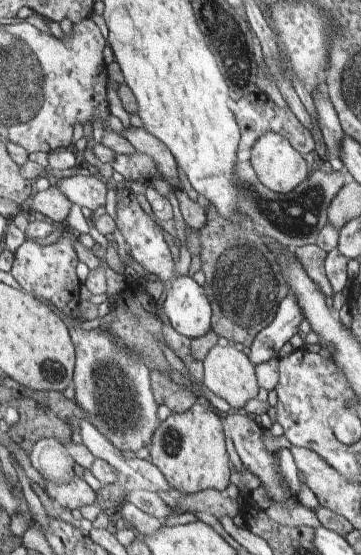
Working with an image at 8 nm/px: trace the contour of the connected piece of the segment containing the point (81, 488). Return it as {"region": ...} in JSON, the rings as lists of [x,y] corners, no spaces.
{"region":[[[75,476],[72,481],[66,485],[58,485],[58,483],[45,479],[46,493],[55,505],[61,509],[73,510],[85,505],[93,505],[96,499],[94,492],[88,483],[82,477]]]}

